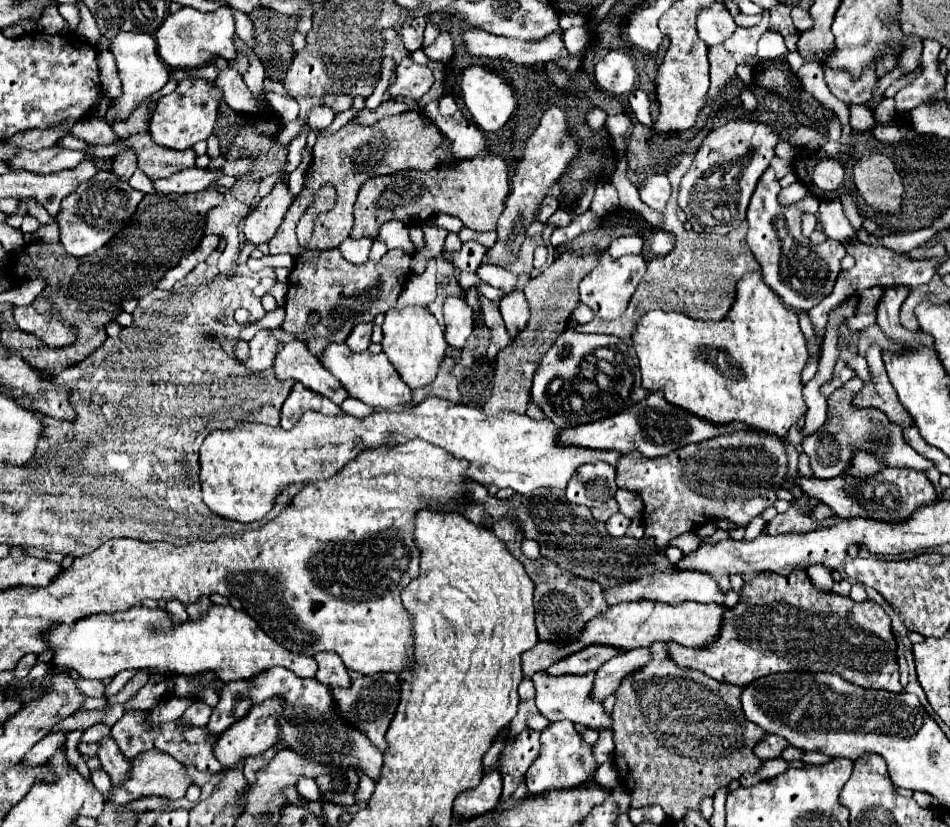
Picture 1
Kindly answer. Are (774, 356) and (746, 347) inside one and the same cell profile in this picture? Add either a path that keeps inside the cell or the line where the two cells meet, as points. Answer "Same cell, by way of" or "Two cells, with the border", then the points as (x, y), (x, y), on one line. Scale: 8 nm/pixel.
Same cell, by way of (763, 347)

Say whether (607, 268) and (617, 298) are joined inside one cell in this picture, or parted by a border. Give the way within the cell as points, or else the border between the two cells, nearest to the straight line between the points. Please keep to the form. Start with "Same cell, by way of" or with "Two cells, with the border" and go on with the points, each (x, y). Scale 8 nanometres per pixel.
Same cell, by way of (610, 286)

